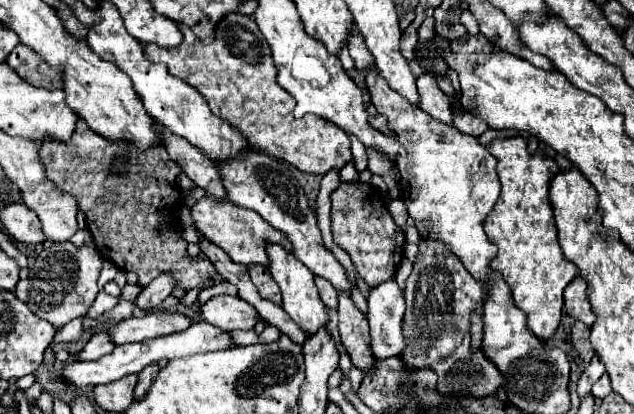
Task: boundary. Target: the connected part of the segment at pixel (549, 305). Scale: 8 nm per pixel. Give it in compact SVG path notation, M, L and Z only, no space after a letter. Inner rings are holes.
M520 136L492 140L486 150L498 160L496 170L502 184L500 198L484 220L484 232L492 244L498 246L498 254L490 266L508 282L516 306L526 314L528 330L534 336L540 336L540 340L548 340L562 318L562 292L578 274L576 266L568 262L560 250L548 200L550 180L560 168L542 148L530 156L526 150L526 138Z

